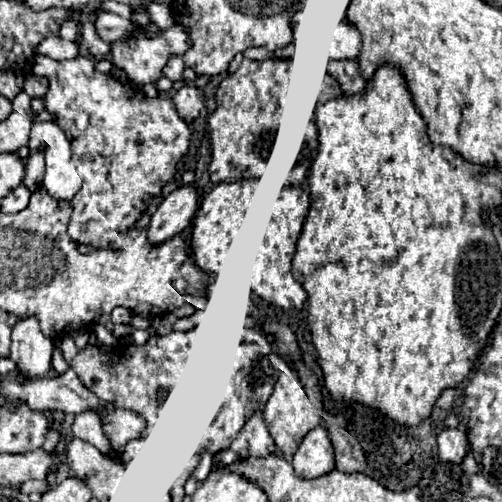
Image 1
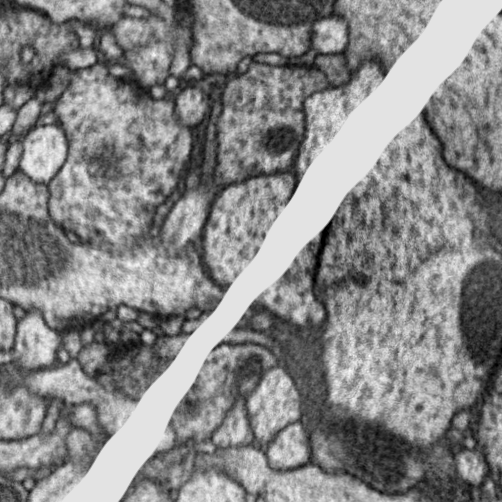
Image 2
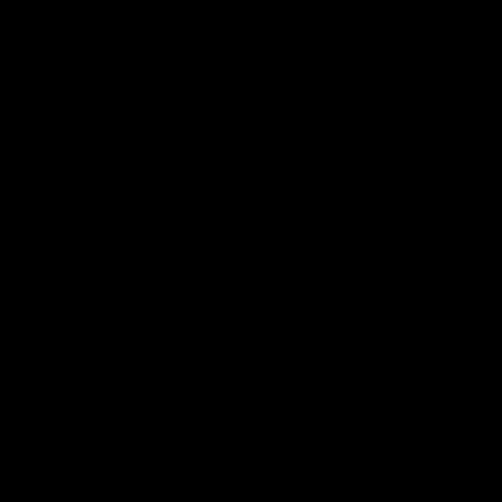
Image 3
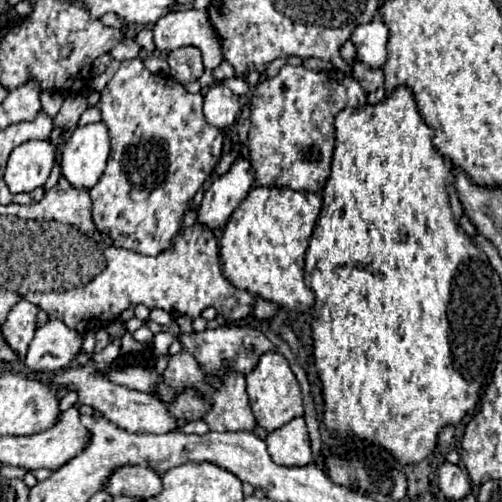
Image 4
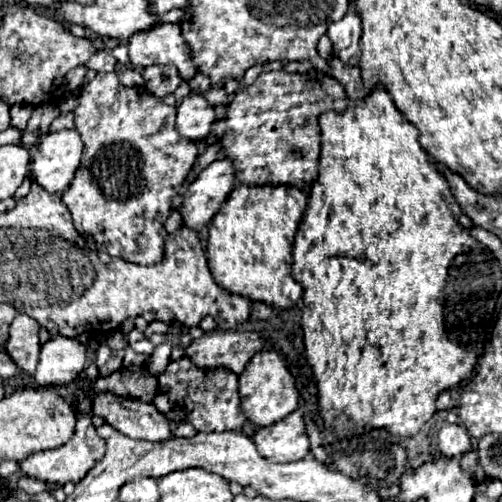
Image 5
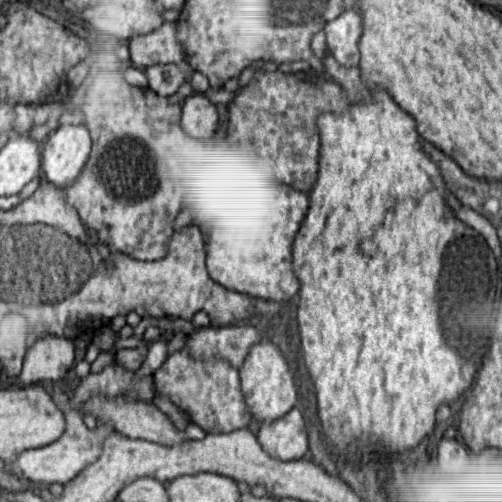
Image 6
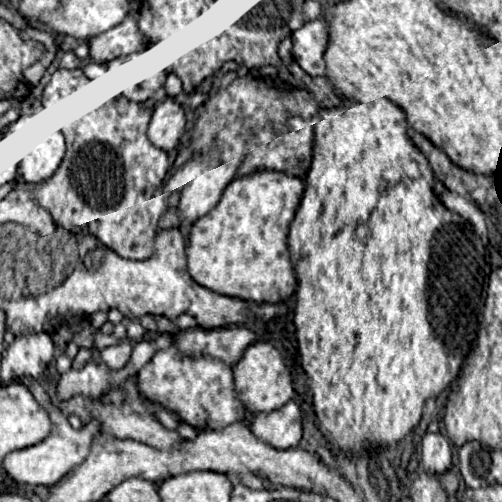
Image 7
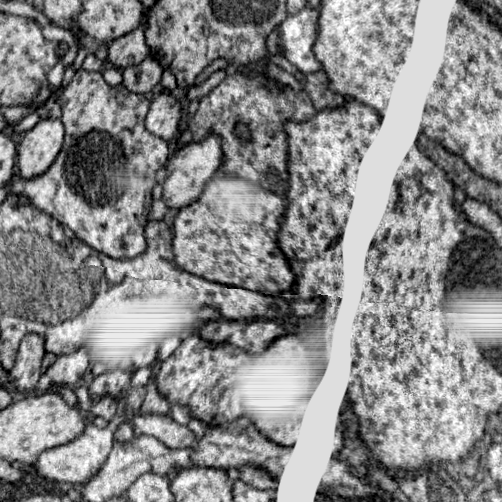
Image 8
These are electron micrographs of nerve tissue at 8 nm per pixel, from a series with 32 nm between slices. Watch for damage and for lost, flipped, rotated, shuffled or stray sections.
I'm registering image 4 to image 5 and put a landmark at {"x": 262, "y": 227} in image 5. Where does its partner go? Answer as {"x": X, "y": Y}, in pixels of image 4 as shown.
{"x": 278, "y": 228}

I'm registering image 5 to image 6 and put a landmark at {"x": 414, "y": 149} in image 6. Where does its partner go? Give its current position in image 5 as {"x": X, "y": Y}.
{"x": 419, "y": 162}

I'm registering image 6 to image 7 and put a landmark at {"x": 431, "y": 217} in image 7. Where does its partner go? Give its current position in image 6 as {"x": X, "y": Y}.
{"x": 442, "y": 230}

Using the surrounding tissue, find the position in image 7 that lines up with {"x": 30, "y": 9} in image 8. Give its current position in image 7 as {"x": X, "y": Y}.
{"x": 6, "y": 9}

